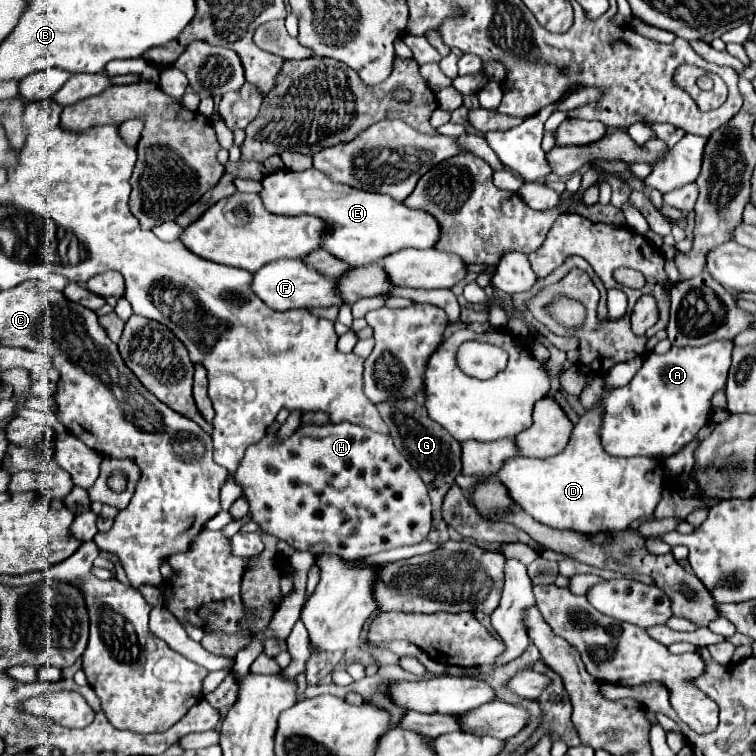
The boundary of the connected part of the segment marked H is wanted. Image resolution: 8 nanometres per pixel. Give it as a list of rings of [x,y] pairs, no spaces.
[[[327,423],[327,425],[305,425],[301,429],[297,429],[289,439],[285,439],[283,443],[277,441],[275,433],[267,433],[257,445],[251,445],[237,469],[237,481],[243,485],[243,497],[249,501],[249,511],[253,515],[253,521],[259,523],[259,531],[269,533],[279,537],[281,541],[289,543],[293,549],[301,549],[301,551],[311,551],[311,553],[337,553],[345,559],[359,559],[359,557],[371,557],[379,551],[389,551],[401,545],[413,545],[413,543],[421,543],[429,529],[431,529],[431,499],[427,493],[425,483],[421,481],[421,477],[417,475],[417,471],[407,463],[405,457],[401,457],[401,453],[395,449],[393,439],[389,435],[381,435],[381,433],[373,433],[371,429],[359,427],[359,425],[351,425],[351,423]]]

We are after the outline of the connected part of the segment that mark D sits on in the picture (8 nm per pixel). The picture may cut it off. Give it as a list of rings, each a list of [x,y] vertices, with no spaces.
[[[601,401],[595,403],[591,411],[587,411],[579,423],[573,429],[571,441],[555,457],[547,459],[533,459],[533,457],[511,457],[505,461],[503,469],[499,471],[497,479],[511,491],[513,501],[525,509],[535,521],[555,527],[555,529],[571,529],[579,533],[593,533],[593,531],[625,531],[633,521],[651,517],[657,503],[661,501],[661,493],[665,487],[671,485],[669,475],[665,473],[665,467],[659,459],[653,457],[617,457],[609,455],[597,433],[601,431],[601,417],[603,417],[603,405]]]

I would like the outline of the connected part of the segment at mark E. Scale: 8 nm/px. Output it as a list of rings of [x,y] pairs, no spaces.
[[[281,169],[263,179],[261,199],[267,211],[277,215],[299,215],[309,213],[325,219],[329,231],[323,241],[323,249],[331,255],[351,263],[353,267],[375,263],[389,253],[415,247],[431,249],[441,237],[441,227],[437,219],[421,209],[409,209],[407,205],[393,201],[389,195],[369,193],[361,189],[349,189],[349,185],[339,185],[327,179],[317,169],[307,169],[301,173]]]

